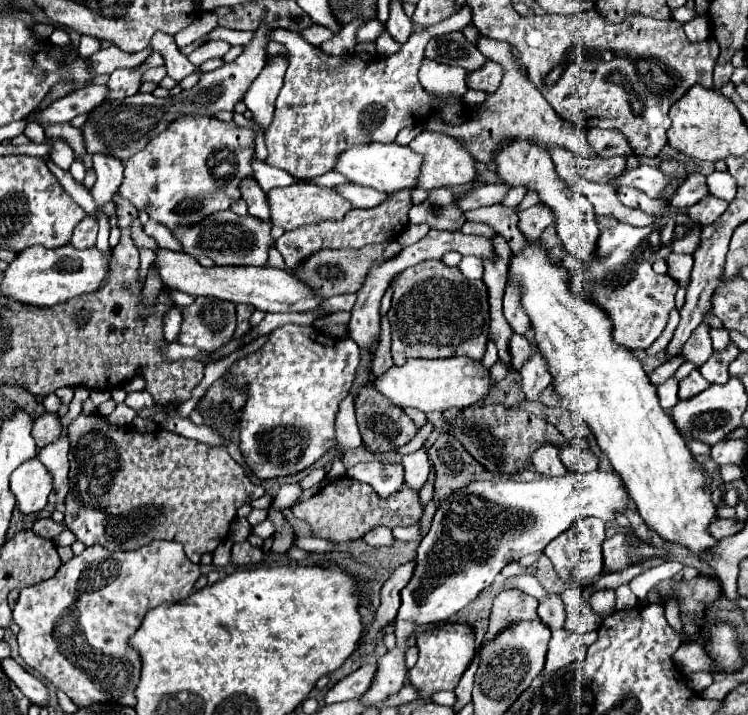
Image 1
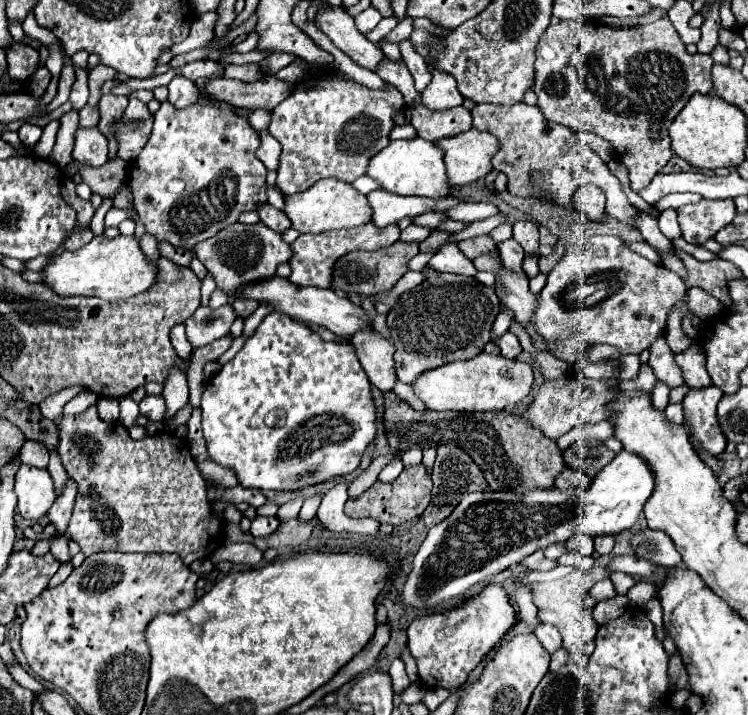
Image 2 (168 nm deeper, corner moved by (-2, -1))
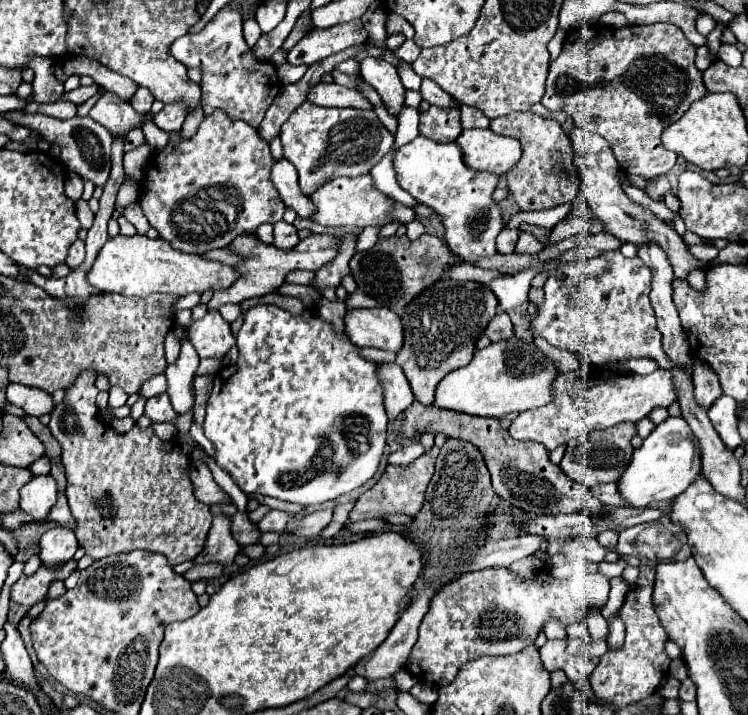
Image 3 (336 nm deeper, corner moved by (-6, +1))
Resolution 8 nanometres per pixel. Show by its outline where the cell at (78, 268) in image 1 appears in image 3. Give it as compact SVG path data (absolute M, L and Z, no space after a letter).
M122 234L110 238L96 256L92 270L88 272L88 282L98 290L116 292L122 296L138 296L138 298L144 298L152 292L172 294L172 296L186 296L190 292L202 294L206 290L218 292L232 286L232 282L236 282L238 278L240 272L234 266L206 260L200 254L186 254L174 250L162 238L150 240L140 234L132 238L126 238Z

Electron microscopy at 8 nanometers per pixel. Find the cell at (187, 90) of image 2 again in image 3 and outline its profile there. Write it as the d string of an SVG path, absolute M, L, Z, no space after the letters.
M164 106L158 114L154 114L154 124L164 132L180 132L186 114L180 106Z

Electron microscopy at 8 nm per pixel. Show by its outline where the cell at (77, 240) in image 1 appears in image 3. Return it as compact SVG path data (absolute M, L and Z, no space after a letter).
M78 240L78 242L74 242L72 248L70 248L68 258L66 258L66 264L68 264L70 270L74 270L74 268L78 268L78 266L82 264L82 260L84 260L84 242Z

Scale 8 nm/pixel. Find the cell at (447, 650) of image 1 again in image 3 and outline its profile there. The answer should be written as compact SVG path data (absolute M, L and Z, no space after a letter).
M546 566L536 570L534 576L528 580L520 578L518 574L510 572L508 568L486 568L478 572L460 574L454 582L446 584L432 598L430 610L420 624L420 636L410 652L406 668L418 680L428 680L428 682L434 682L436 686L450 684L456 678L458 670L474 658L480 658L486 654L490 656L518 654L526 646L532 646L548 620L558 620L566 628L574 622L586 622L586 610L572 602L566 584L556 580Z

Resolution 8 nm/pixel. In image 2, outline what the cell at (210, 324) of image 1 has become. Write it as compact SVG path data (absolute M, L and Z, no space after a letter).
M230 304L220 306L218 310L212 310L208 306L200 306L192 318L184 322L186 326L186 336L192 348L206 346L230 332L232 322L236 320L234 308Z

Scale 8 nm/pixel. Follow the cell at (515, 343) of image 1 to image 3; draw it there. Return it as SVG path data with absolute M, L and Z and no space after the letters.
M498 312L498 314L488 322L488 328L484 330L484 334L486 334L492 342L498 342L498 340L504 340L504 338L514 336L514 332L512 332L512 322L510 322L508 314L506 314L506 312Z

